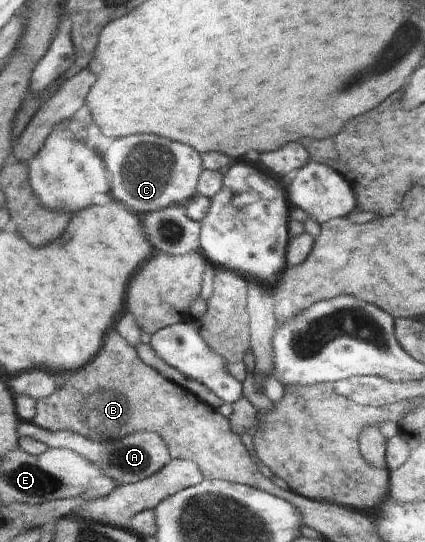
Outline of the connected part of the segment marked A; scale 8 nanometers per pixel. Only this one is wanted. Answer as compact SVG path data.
M22 419L18 422L17 430L20 436L32 437L42 443L45 443L48 448L58 448L70 450L77 455L85 457L91 461L100 472L111 477L114 482L120 486L122 484L133 484L138 480L146 479L157 471L160 471L170 460L169 449L167 443L157 433L136 430L130 432L124 437L117 440L93 440L92 438L76 435L72 431L55 431L39 428L33 422L24 422Z

